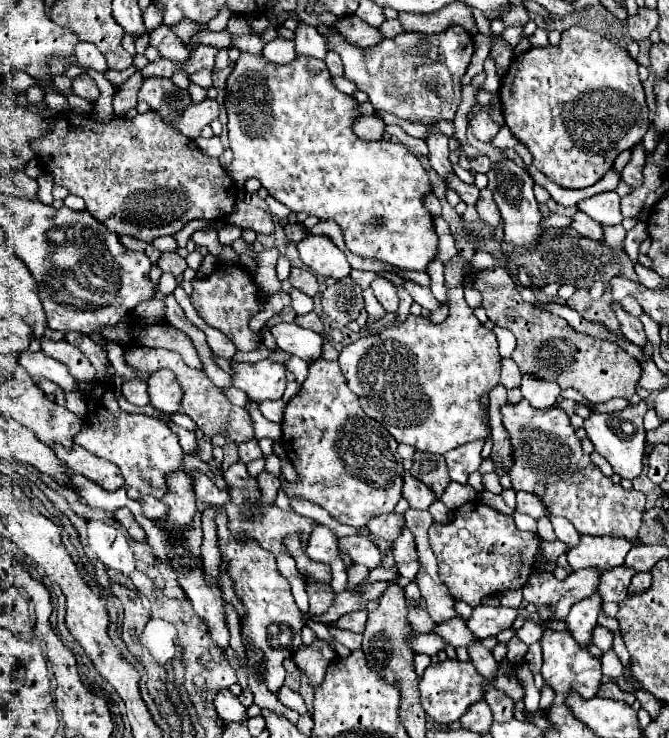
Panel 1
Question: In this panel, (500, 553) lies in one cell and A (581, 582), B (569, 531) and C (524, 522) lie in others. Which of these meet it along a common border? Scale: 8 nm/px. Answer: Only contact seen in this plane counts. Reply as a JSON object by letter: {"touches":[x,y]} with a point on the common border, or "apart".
{"A":{"touches":[529,577]},"B":{"touches":[563,542]},"C":{"touches":[519,528]}}

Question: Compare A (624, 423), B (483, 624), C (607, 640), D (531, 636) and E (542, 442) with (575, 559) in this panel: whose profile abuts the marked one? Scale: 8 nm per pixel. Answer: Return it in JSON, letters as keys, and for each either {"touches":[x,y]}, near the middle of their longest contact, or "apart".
{"A":"apart","B":"apart","C":"apart","D":"apart","E":{"touches":[609,535]}}

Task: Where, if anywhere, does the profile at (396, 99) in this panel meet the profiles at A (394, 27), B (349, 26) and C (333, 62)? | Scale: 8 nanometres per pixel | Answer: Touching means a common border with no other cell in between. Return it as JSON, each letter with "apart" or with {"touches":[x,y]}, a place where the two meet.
{"A":{"touches":[395,36]},"B":{"touches":[354,43]},"C":{"touches":[340,58]}}

